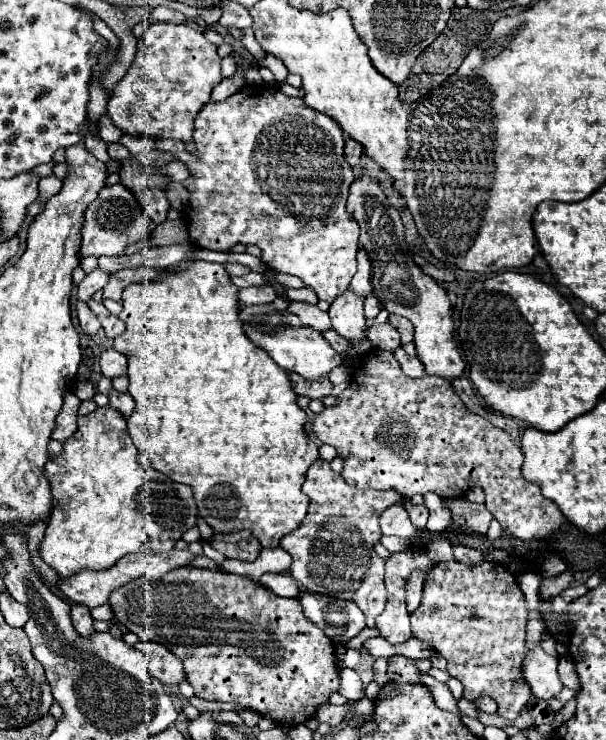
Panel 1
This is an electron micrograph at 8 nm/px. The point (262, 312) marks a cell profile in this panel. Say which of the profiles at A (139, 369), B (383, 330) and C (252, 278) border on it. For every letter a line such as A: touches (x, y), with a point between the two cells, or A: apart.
A: touches (258, 345)
B: apart
C: apart

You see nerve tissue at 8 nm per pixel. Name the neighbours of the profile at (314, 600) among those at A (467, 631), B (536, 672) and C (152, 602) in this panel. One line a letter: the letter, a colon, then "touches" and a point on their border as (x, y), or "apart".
A: apart
B: apart
C: touches (313, 622)

